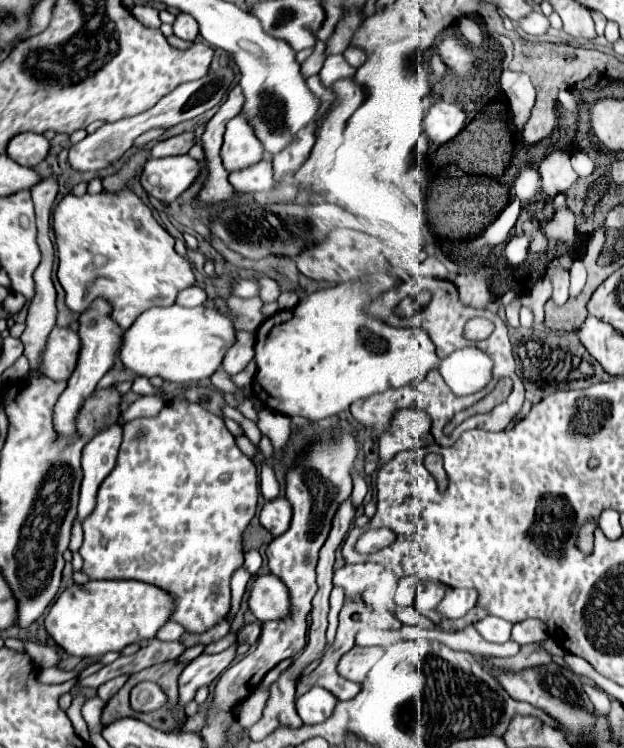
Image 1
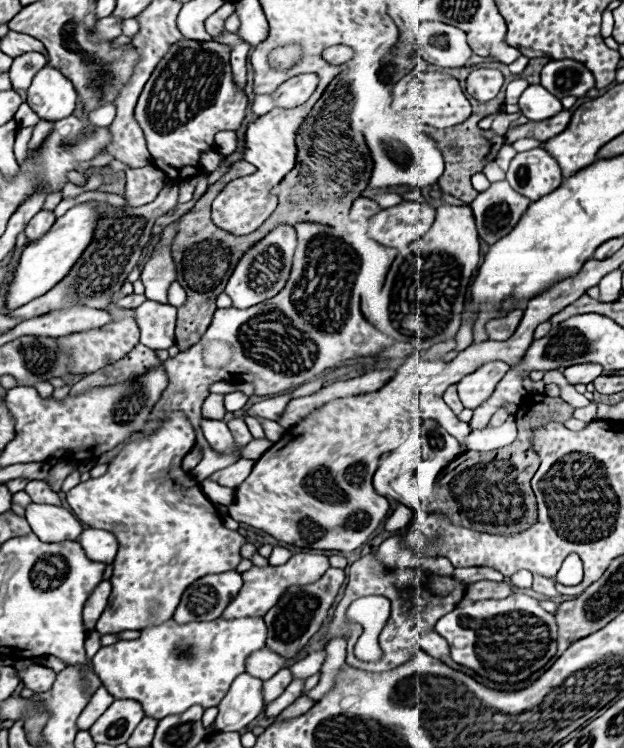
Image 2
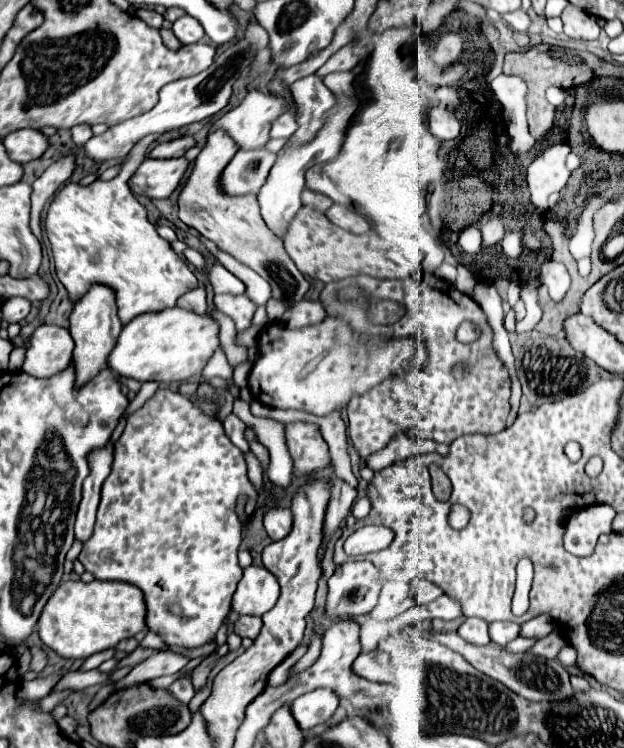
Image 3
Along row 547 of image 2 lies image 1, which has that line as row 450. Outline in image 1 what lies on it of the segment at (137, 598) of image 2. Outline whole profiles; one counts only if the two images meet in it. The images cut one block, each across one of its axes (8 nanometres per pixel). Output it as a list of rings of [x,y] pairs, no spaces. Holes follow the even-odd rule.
[[[174,400],[172,406],[164,406],[162,412],[154,418],[136,418],[136,420],[130,420],[128,424],[124,424],[124,442],[118,452],[116,466],[106,476],[106,480],[100,484],[94,512],[86,518],[86,522],[82,522],[82,528],[84,528],[84,542],[80,546],[80,556],[84,560],[82,572],[90,580],[128,578],[128,580],[142,580],[142,582],[150,582],[160,588],[166,588],[178,600],[178,608],[174,610],[172,620],[180,622],[188,632],[204,632],[206,628],[212,628],[230,610],[230,576],[242,564],[242,532],[250,524],[250,520],[256,512],[256,500],[258,500],[256,466],[236,446],[234,436],[228,432],[224,420],[220,416],[204,410],[200,404],[192,404],[188,400]],[[140,432],[144,432],[144,438],[140,438],[140,440],[132,438],[132,436],[138,436]]]

